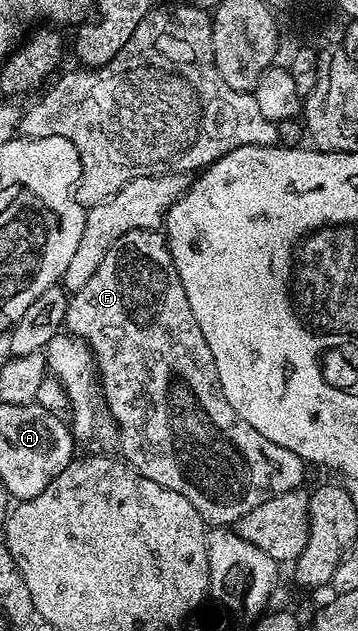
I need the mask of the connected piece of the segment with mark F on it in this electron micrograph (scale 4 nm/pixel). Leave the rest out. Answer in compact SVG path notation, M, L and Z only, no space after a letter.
M134 229L101 259L93 279L85 287L74 290L67 302L65 329L72 337L80 337L91 348L95 358L97 389L119 428L122 460L132 465L145 479L185 495L211 527L231 527L253 507L261 507L265 499L285 495L304 483L305 463L293 451L277 447L265 439L261 431L253 431L225 399L213 363L213 351L197 327L193 307L185 299L185 287L177 275L177 267L167 246L166 236L153 229Z

